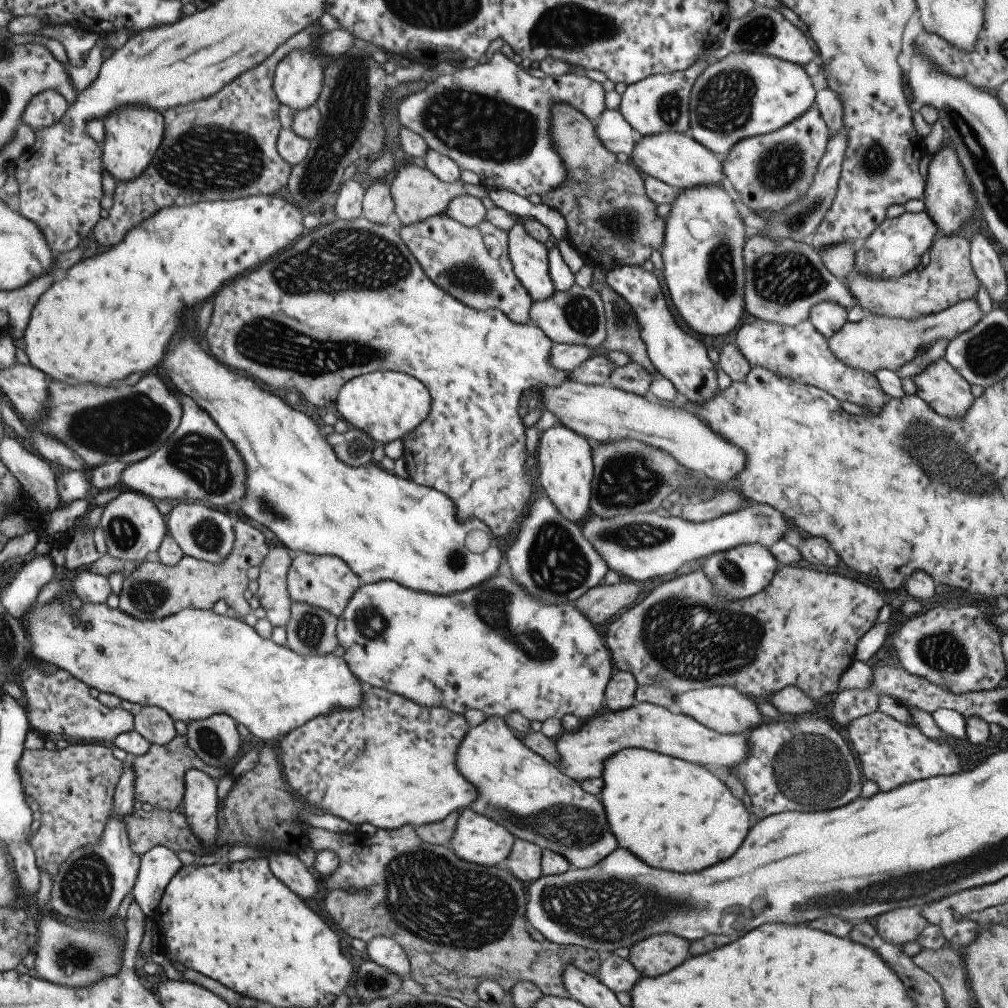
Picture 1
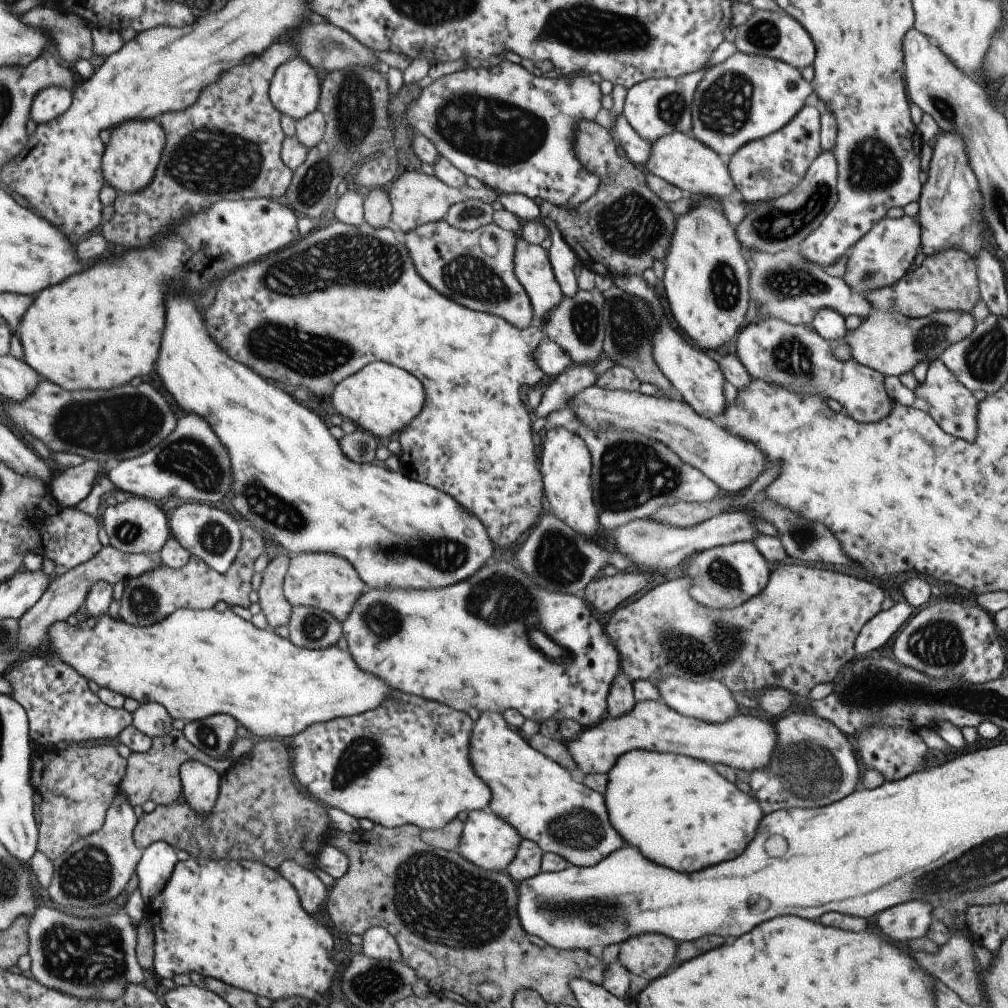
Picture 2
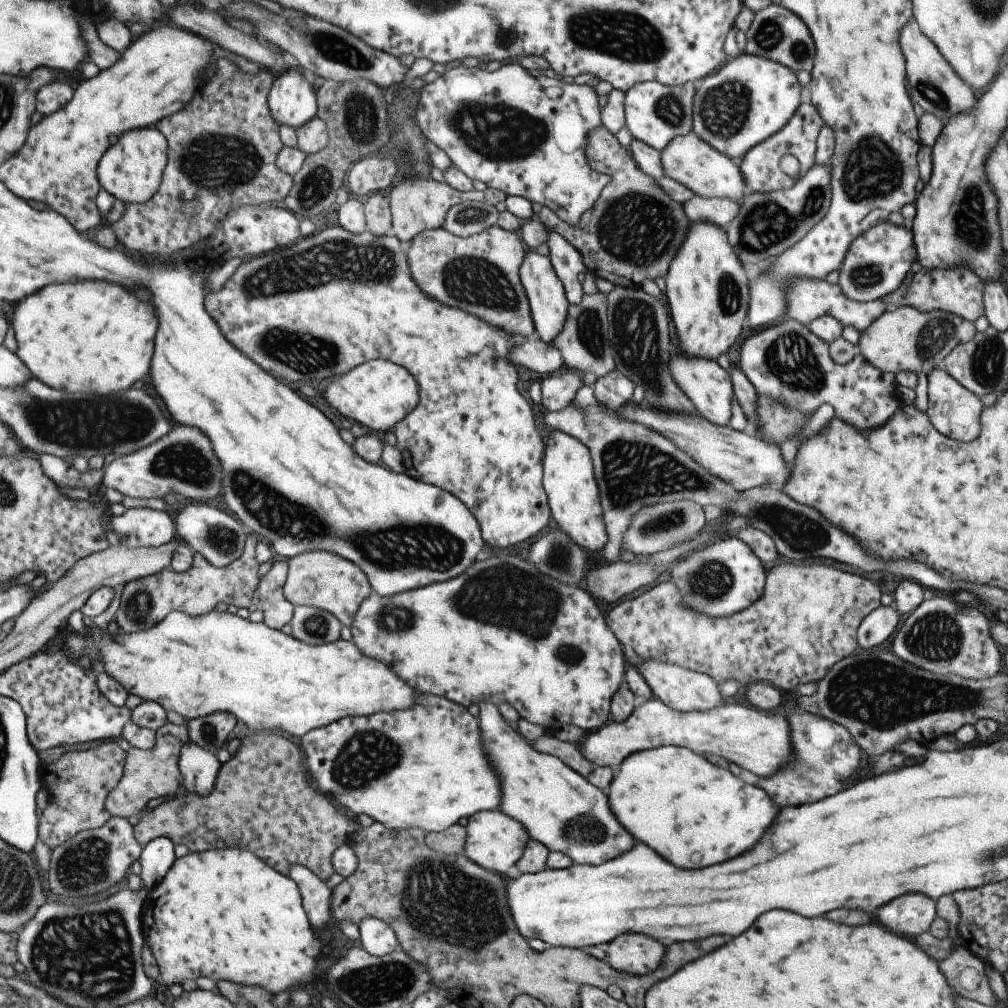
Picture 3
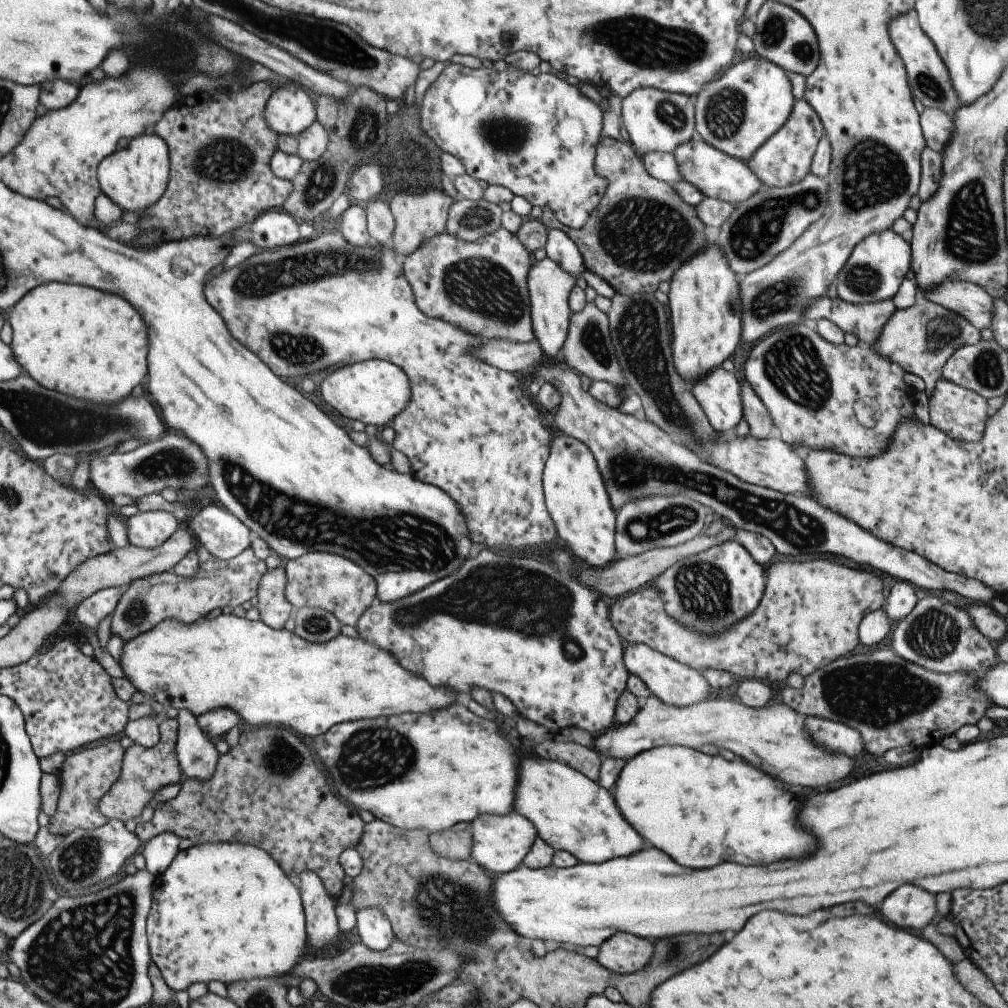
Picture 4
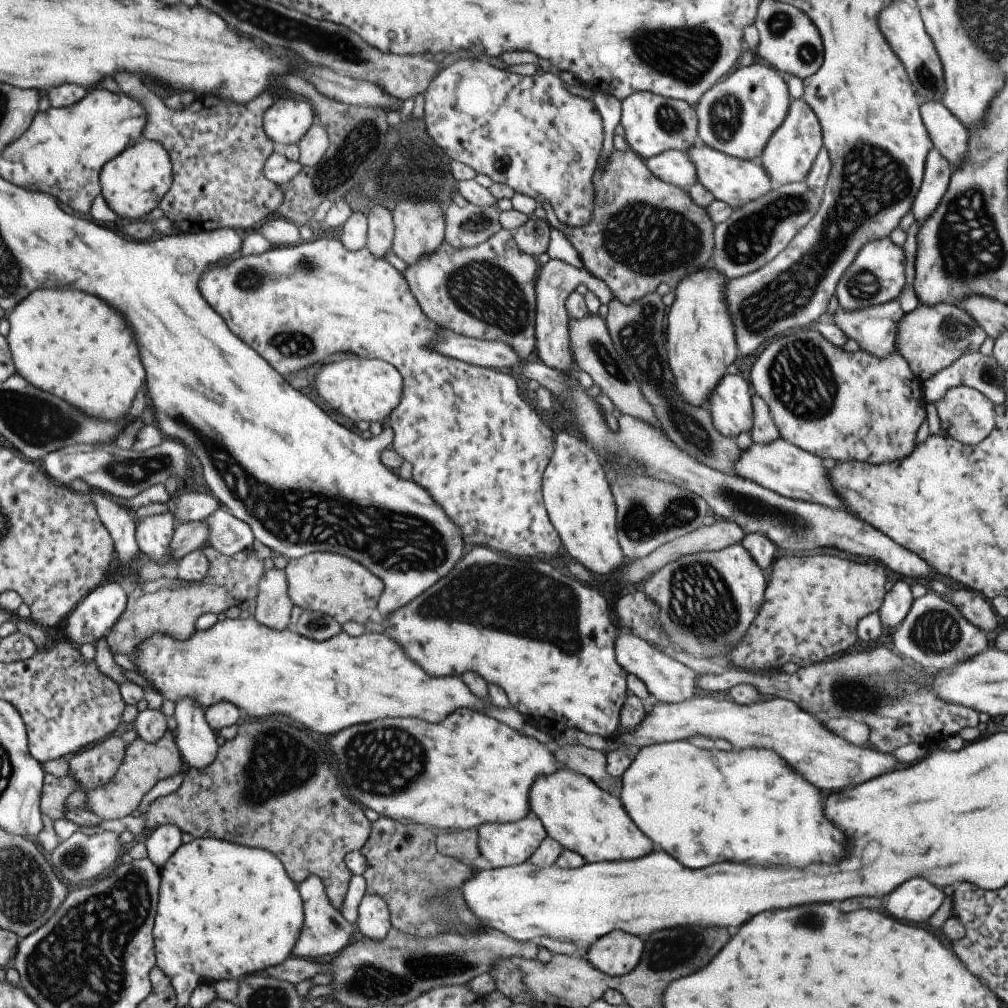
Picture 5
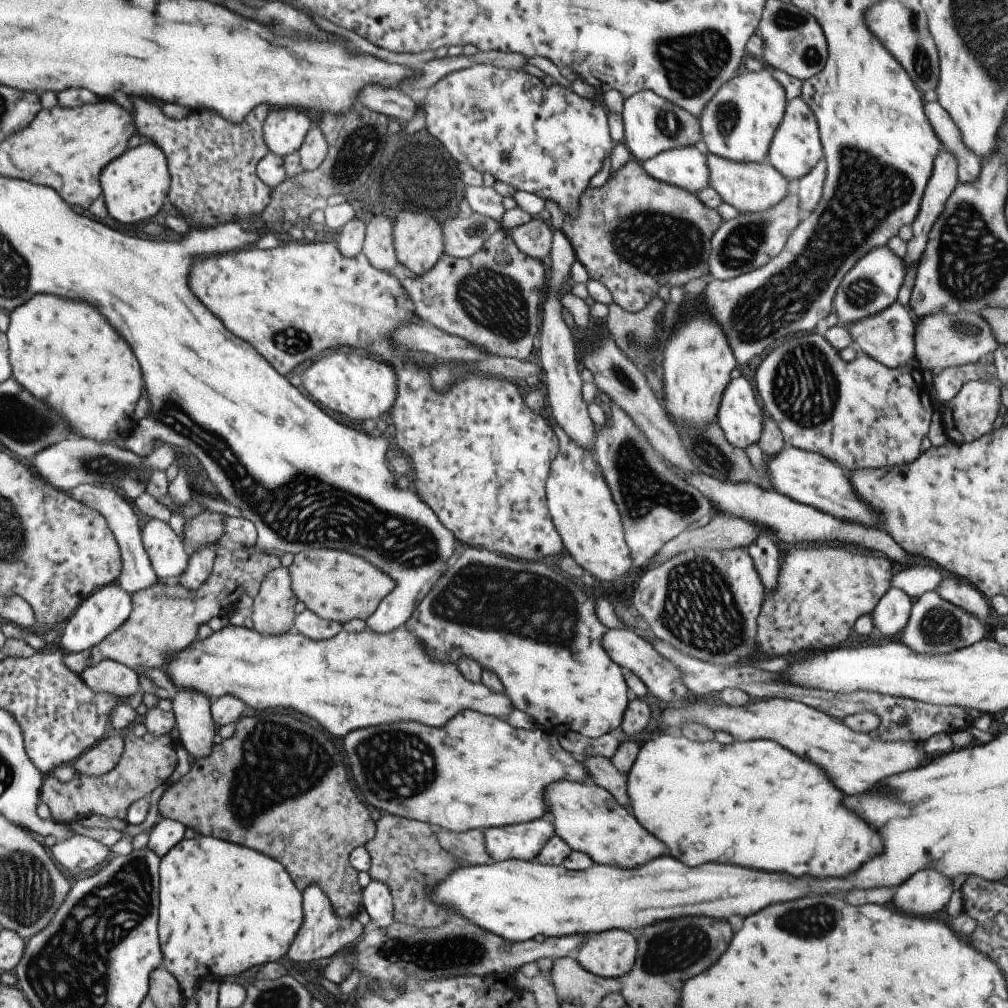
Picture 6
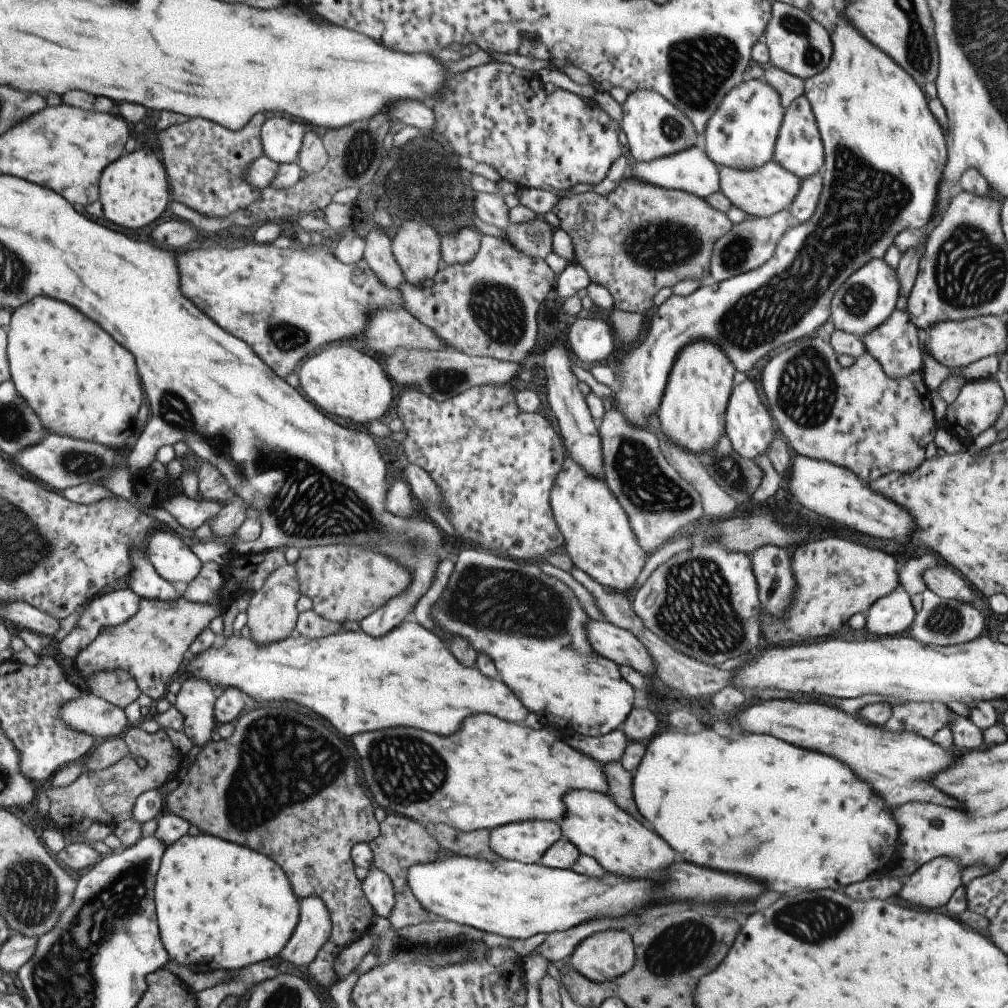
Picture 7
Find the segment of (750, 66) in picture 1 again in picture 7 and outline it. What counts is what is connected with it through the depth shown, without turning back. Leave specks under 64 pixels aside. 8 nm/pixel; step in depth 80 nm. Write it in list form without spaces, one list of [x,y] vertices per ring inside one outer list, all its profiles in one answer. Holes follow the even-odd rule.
[[[744,78],[721,97],[705,123],[702,135],[705,154],[716,164],[749,170],[772,160],[774,142],[782,121],[778,92],[759,79]]]

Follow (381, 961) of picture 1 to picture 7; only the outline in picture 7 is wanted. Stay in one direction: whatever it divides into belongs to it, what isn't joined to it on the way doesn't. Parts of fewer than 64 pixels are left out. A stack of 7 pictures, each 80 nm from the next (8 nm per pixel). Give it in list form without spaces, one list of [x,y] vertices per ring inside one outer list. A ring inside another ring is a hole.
[[[369,868],[362,880],[362,891],[372,914],[386,919],[394,907],[394,892],[389,877],[380,870]]]

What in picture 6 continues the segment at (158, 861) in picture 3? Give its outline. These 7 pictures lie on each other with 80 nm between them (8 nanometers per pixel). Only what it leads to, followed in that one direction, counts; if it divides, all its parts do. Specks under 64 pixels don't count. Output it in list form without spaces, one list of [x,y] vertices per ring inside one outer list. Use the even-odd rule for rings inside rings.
[[[158,818],[149,827],[146,846],[161,858],[174,844],[183,839],[185,829],[181,820]]]

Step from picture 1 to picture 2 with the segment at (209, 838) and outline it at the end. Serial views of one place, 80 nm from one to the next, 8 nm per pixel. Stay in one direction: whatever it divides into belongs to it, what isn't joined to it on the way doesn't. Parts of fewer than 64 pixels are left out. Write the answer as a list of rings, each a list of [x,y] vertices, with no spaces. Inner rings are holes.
[[[194,760],[183,762],[178,771],[181,799],[195,814],[209,814],[219,789],[220,776],[209,766]]]

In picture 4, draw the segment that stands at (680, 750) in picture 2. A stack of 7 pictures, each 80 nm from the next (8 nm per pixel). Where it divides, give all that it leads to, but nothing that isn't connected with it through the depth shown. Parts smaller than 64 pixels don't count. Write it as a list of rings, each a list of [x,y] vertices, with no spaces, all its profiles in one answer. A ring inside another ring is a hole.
[[[650,694],[643,707],[638,708],[626,723],[613,724],[594,736],[591,748],[601,760],[625,760],[661,745],[683,745],[698,751],[702,744],[729,750],[769,776],[783,780],[789,786],[799,784],[803,788],[821,788],[829,780],[837,782],[845,778],[855,764],[855,757],[851,759],[840,753],[829,753],[815,745],[804,729],[804,717],[777,699],[755,708],[737,700],[715,700],[713,696],[688,707],[674,707],[663,704]]]

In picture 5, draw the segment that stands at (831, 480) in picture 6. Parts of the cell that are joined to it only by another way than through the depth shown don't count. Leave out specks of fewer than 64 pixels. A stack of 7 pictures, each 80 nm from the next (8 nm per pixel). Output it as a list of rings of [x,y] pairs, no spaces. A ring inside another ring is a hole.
[[[781,437],[767,444],[751,443],[746,450],[739,450],[732,470],[738,477],[753,481],[755,484],[776,492],[784,497],[825,504],[827,508],[841,508],[837,496],[829,488],[828,462],[818,456],[805,452]]]

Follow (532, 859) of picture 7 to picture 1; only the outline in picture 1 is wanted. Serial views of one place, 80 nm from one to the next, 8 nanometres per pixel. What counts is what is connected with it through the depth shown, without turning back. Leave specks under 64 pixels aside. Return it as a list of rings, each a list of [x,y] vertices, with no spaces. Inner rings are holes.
[[[459,811],[448,846],[461,860],[487,867],[502,866],[514,836],[496,822],[474,813]]]

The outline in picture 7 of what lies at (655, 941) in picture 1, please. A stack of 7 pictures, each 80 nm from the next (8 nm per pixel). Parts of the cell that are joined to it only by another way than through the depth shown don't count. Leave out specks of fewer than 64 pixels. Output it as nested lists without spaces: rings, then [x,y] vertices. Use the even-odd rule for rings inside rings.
[[[605,930],[585,937],[569,956],[568,964],[593,982],[613,980],[634,963],[632,938],[623,930]]]

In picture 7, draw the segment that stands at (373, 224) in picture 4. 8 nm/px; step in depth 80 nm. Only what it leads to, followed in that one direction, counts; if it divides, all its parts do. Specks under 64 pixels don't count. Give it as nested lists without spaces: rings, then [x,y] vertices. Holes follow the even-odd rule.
[[[379,227],[367,232],[362,257],[383,284],[398,288],[403,281],[402,272],[393,256],[389,238]]]

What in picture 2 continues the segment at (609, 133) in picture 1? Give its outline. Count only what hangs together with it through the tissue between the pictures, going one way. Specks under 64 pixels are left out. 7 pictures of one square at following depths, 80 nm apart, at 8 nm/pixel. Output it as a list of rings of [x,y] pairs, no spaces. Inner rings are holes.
[[[622,114],[617,116],[617,120],[615,120],[610,132],[616,144],[619,143],[619,146],[623,148],[623,152],[626,152],[626,158],[633,165],[643,168],[645,162],[647,162],[647,156],[649,156],[649,142],[642,140],[635,134]]]

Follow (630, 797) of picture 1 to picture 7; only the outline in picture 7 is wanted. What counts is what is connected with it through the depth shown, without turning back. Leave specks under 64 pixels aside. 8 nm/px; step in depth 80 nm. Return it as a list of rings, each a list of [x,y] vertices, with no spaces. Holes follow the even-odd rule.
[[[737,724],[733,726],[731,734],[727,738],[717,736],[711,728],[705,728],[697,734],[668,731],[653,736],[648,741],[647,747],[644,748],[639,764],[632,772],[631,792],[642,822],[655,834],[659,834],[677,854],[681,854],[681,858],[685,862],[749,876],[753,880],[769,884],[769,890],[773,890],[773,892],[787,892],[787,890],[795,890],[797,886],[799,888],[833,888],[835,890],[835,886],[847,886],[851,882],[861,882],[867,876],[871,876],[873,872],[879,872],[881,868],[885,868],[885,862],[891,860],[893,840],[897,836],[897,826],[889,818],[883,802],[879,798],[875,798],[873,792],[865,784],[855,782],[853,774],[841,762],[837,762],[829,756],[823,756],[823,754],[805,752],[801,748],[795,748],[795,746],[775,740],[771,736],[744,733]]]

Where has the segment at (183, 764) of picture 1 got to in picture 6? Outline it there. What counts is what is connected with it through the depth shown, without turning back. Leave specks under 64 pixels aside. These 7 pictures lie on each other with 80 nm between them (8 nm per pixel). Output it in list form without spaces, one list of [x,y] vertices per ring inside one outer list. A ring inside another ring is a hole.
[[[126,732],[123,742],[124,749],[117,764],[101,776],[86,777],[75,774],[66,782],[57,781],[51,774],[43,776],[39,801],[49,808],[53,821],[75,823],[91,814],[125,819],[130,804],[148,797],[149,793],[175,770],[175,749],[168,734],[155,736],[146,732],[141,737],[135,737],[131,732]]]

